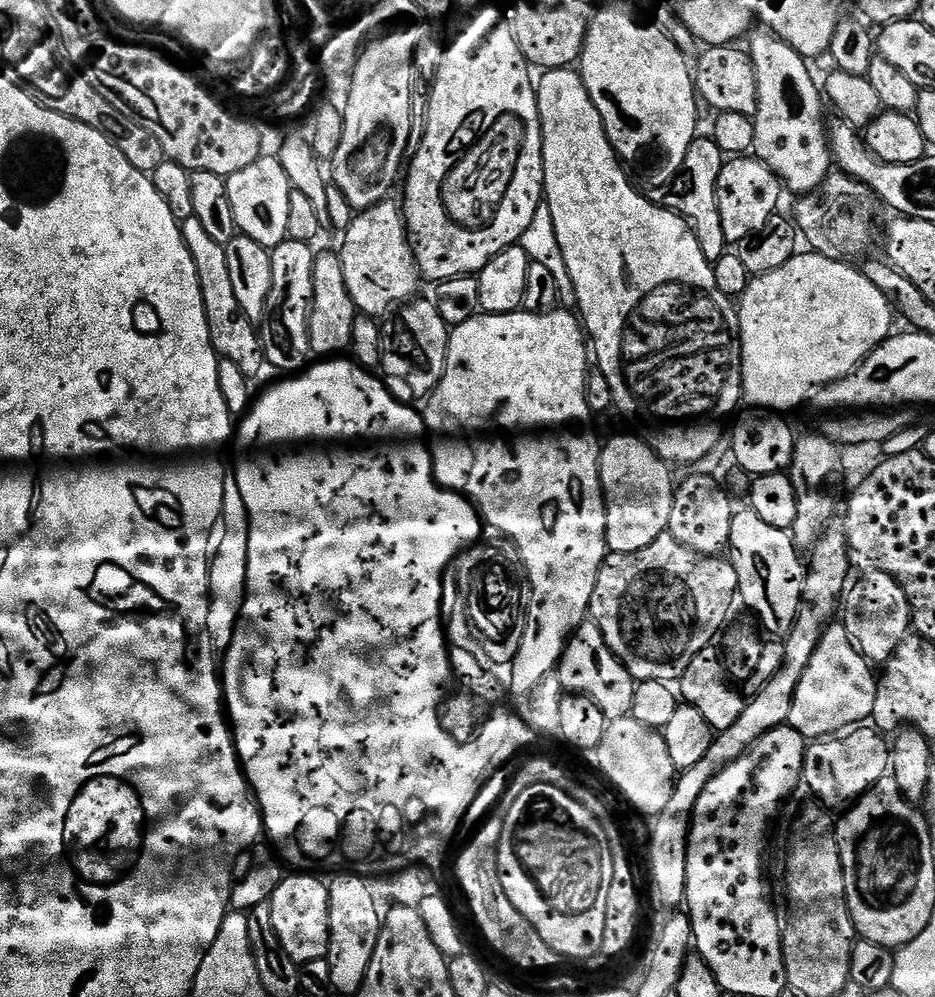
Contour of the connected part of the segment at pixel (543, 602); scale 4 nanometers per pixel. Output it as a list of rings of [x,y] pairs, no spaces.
[[[553,310],[550,312],[507,312],[506,314],[498,314],[497,316],[490,316],[487,314],[478,314],[474,318],[470,318],[466,322],[455,325],[451,329],[448,337],[448,353],[446,354],[446,370],[442,374],[441,382],[434,391],[435,398],[440,399],[440,404],[444,407],[444,412],[448,416],[453,416],[470,435],[476,436],[474,441],[473,454],[474,454],[474,468],[470,473],[469,486],[466,489],[467,495],[470,497],[475,509],[480,513],[483,523],[488,524],[497,533],[499,532],[512,532],[512,536],[516,536],[516,540],[520,540],[520,548],[524,548],[524,560],[528,560],[528,585],[532,587],[532,601],[528,605],[528,622],[523,625],[524,636],[522,644],[518,650],[518,658],[514,658],[514,670],[512,671],[512,683],[510,691],[516,696],[524,696],[524,698],[531,697],[533,690],[538,686],[538,682],[542,682],[542,678],[546,678],[546,674],[557,671],[560,663],[560,655],[564,652],[564,647],[568,645],[568,640],[576,632],[576,629],[581,624],[589,619],[590,609],[592,606],[592,599],[594,598],[594,586],[598,582],[598,574],[604,565],[604,559],[608,557],[608,539],[606,538],[606,506],[604,505],[604,487],[600,481],[600,449],[602,447],[601,441],[596,441],[596,436],[592,432],[588,432],[592,428],[592,420],[594,420],[594,413],[590,410],[590,406],[586,406],[586,378],[588,377],[588,369],[590,367],[590,344],[586,339],[586,333],[582,327],[581,321],[578,319],[575,311]]]

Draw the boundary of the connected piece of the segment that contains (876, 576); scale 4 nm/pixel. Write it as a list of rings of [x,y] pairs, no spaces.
[[[866,572],[861,580],[847,589],[842,601],[842,623],[848,637],[854,641],[857,650],[873,666],[883,666],[898,650],[898,646],[910,635],[912,628],[912,607],[893,576],[885,572]]]

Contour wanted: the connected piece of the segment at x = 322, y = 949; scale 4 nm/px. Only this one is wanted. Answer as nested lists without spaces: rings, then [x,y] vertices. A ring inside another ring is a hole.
[[[312,874],[285,875],[284,880],[274,890],[270,901],[274,930],[278,934],[278,942],[282,942],[282,950],[290,954],[295,964],[325,959],[330,942],[330,894],[328,884],[320,881]]]

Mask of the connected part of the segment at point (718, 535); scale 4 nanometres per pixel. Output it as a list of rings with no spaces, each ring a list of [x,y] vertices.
[[[695,472],[673,491],[668,532],[692,552],[717,556],[728,548],[730,526],[735,516],[733,499],[725,487],[706,472]]]

